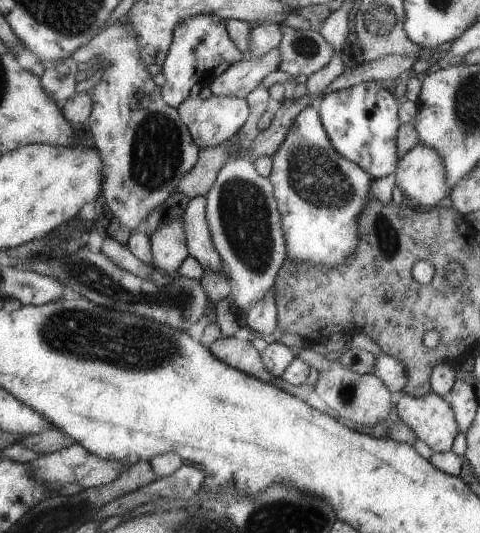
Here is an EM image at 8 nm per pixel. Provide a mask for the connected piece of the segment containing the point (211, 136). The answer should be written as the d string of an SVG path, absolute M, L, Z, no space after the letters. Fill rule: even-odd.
M210 95L208 99L191 99L188 97L177 108L178 116L188 129L193 143L200 149L220 145L239 131L249 115L248 103L244 98L230 95Z

